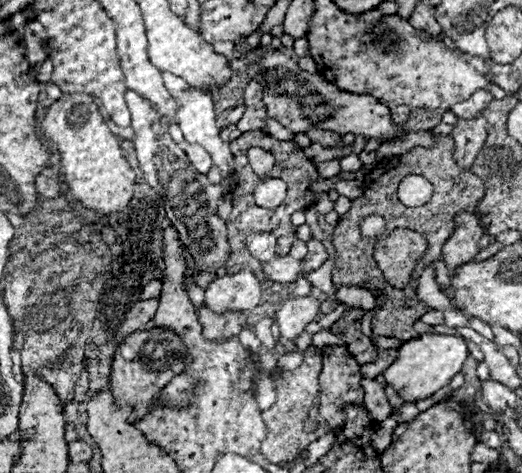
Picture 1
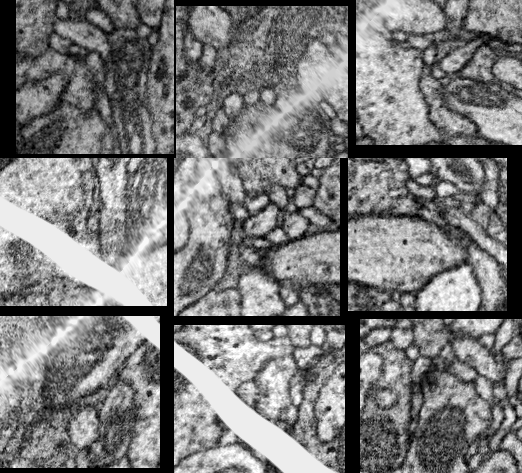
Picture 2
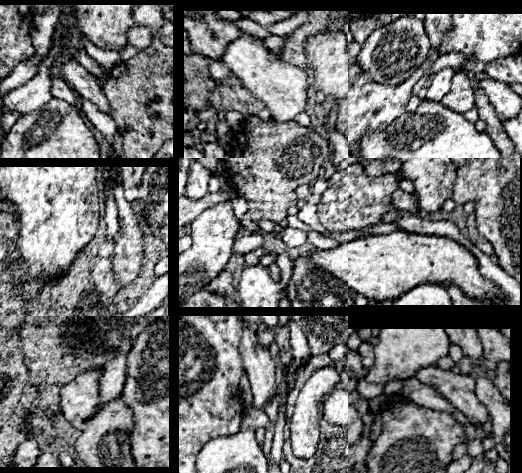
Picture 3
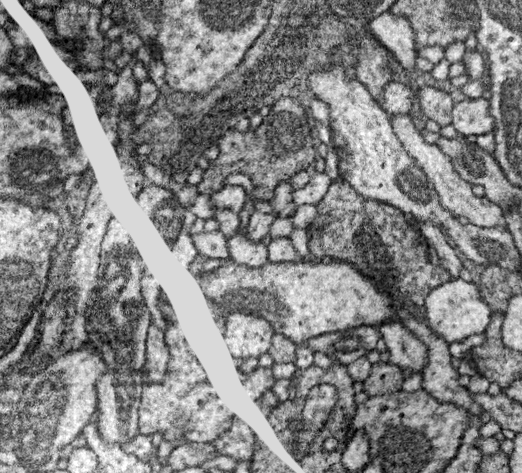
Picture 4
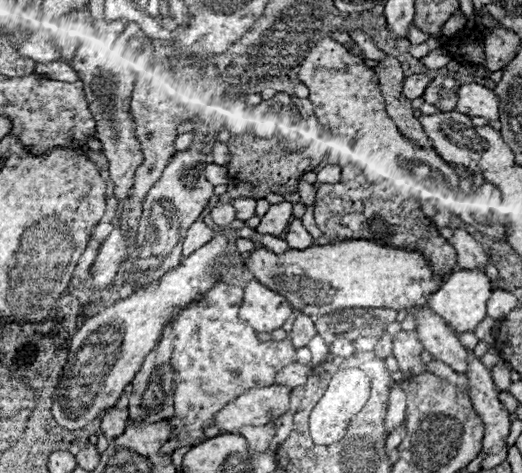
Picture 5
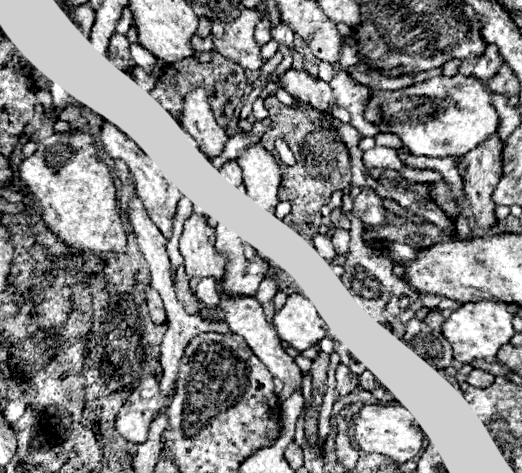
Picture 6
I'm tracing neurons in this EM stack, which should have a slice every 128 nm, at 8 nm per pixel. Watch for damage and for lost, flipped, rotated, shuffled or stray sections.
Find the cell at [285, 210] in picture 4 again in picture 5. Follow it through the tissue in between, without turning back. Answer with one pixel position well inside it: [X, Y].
[307, 192]

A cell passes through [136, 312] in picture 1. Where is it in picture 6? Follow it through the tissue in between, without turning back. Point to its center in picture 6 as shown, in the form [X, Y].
[156, 306]

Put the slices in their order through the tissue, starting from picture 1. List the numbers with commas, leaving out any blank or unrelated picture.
1, 6, 3, 2, 5, 4

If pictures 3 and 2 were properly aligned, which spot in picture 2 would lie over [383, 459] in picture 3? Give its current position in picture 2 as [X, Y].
[423, 438]

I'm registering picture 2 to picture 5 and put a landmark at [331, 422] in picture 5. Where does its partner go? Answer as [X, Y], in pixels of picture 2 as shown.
[336, 411]

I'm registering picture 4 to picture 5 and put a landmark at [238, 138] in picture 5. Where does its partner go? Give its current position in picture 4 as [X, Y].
[215, 153]

